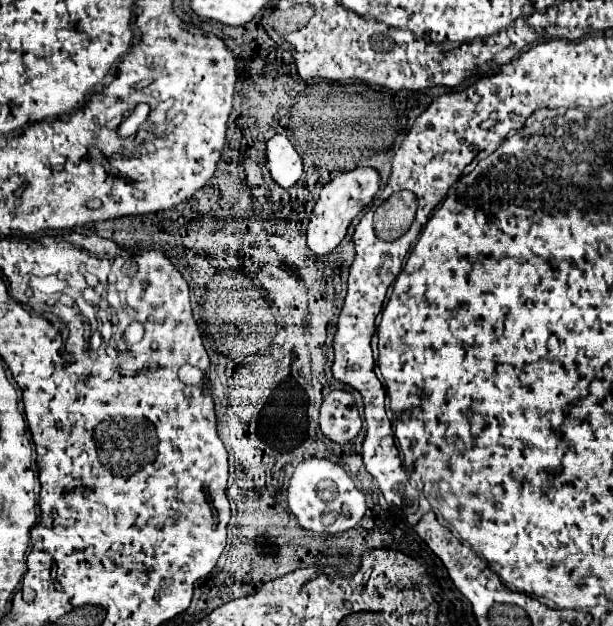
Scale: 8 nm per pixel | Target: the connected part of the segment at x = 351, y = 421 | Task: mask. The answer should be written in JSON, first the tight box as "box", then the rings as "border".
{"box":[319,389,361,443],"border":[[[333,389],[321,403],[319,427],[335,443],[347,443],[361,431],[355,399],[345,389]]]}

